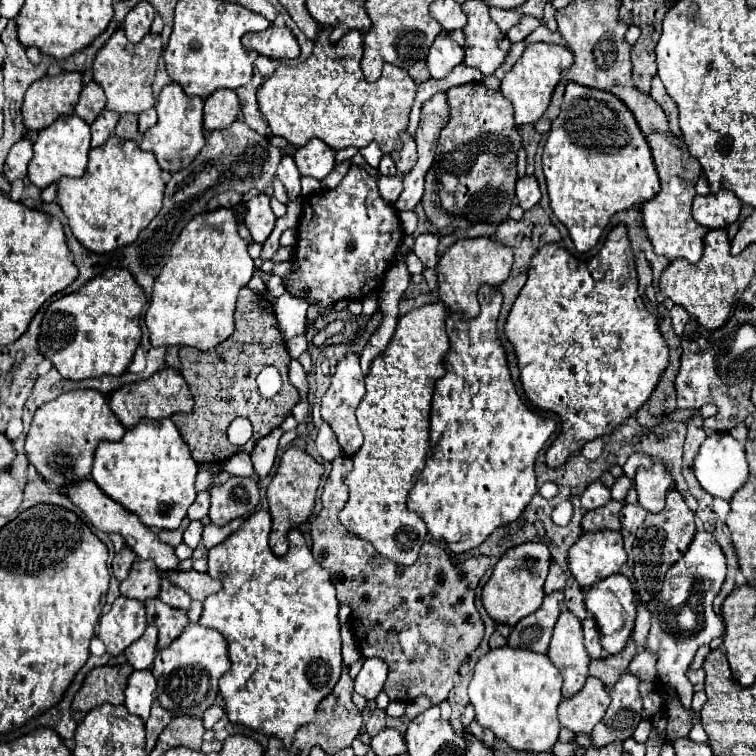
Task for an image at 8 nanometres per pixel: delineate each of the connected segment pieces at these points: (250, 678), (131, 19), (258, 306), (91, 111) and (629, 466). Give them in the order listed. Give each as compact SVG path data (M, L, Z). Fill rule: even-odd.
M258 510L230 534L224 542L208 550L208 574L218 578L224 586L218 594L204 600L200 624L214 628L228 640L228 654L232 668L220 680L220 696L224 700L230 722L262 730L264 734L278 736L286 748L292 744L294 732L314 720L316 706L336 686L342 670L342 638L336 590L330 574L314 560L300 530L288 532L288 554L278 558L268 546L272 517L266 510Z
M140 2L136 4L128 14L126 14L126 20L122 24L122 30L126 32L128 40L138 44L148 32L150 32L150 26L152 26L152 20L154 20L154 8L152 4L146 4L146 2Z
M248 288L240 290L236 312L234 312L234 332L230 338L220 342L212 350L198 350L192 346L180 348L182 376L190 384L194 396L194 410L190 414L174 414L174 424L180 436L188 444L192 458L198 464L220 464L236 452L252 452L254 444L278 428L290 414L292 406L298 402L298 390L288 378L290 354L286 342L278 328L272 304ZM264 366L276 366L282 376L282 388L272 400L264 400L258 394L256 376ZM234 418L248 418L254 424L254 434L244 446L232 446L226 438L226 430Z
M90 82L84 86L82 94L80 94L80 102L76 104L76 114L80 118L84 118L88 124L92 124L96 120L96 116L104 110L104 90Z
M644 453L632 454L626 463L622 466L623 474L628 476L631 480L634 479L636 470L642 466L644 468L651 468L653 464L652 459Z

